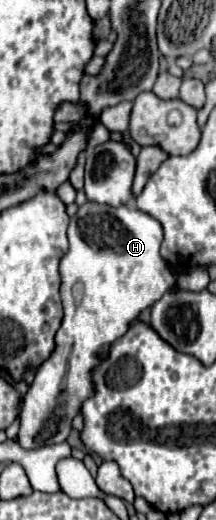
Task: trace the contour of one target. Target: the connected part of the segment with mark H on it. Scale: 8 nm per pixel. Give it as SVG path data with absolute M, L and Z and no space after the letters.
M85 202L83 206L79 206L69 224L69 252L61 260L61 298L65 316L55 336L57 348L53 356L45 364L41 364L33 384L27 390L19 428L21 448L31 450L67 440L73 416L81 412L81 402L93 394L91 370L97 366L99 358L107 354L109 346L127 332L127 328L133 320L137 320L143 308L153 306L169 288L175 286L175 270L169 268L169 264L165 264L165 260L161 258L159 244L161 224L157 224L153 216L145 216L145 212L137 212L137 208L111 208L95 202Z

